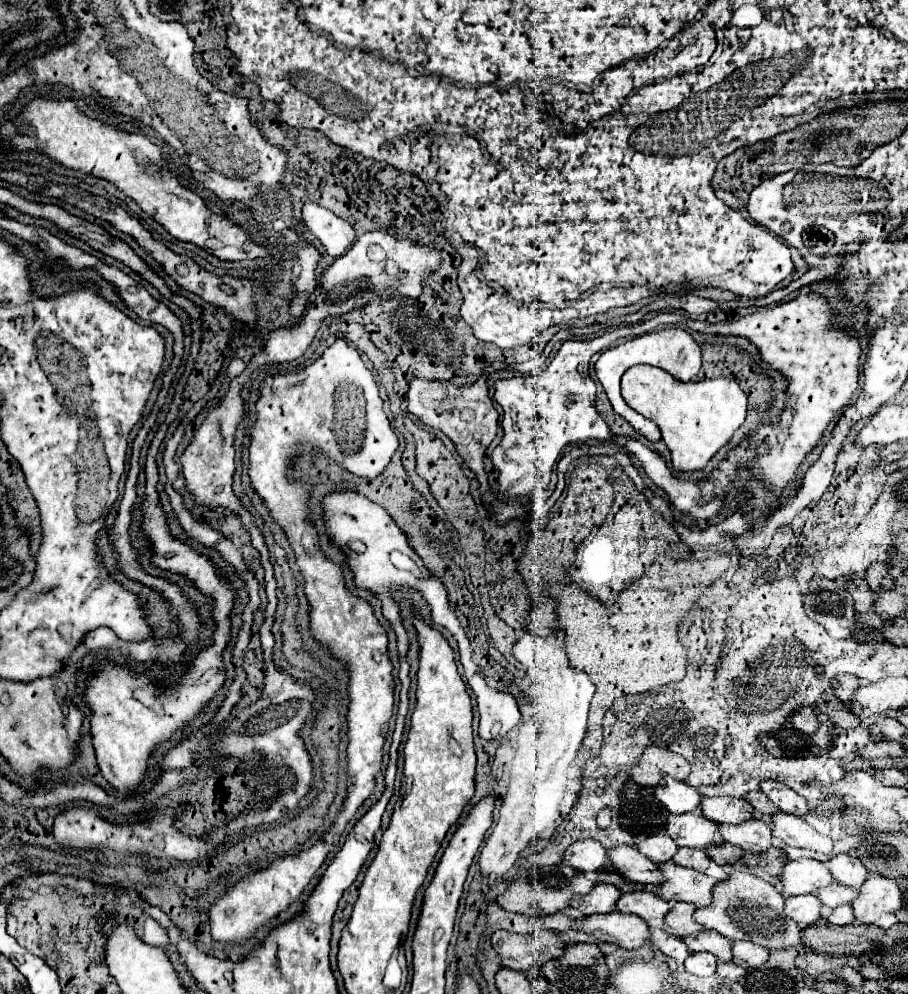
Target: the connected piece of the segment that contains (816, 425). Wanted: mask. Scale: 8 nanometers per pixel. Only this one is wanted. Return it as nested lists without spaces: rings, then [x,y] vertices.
[[[808,293],[798,295],[788,303],[756,311],[738,321],[722,323],[722,327],[750,329],[718,329],[718,325],[706,323],[702,323],[702,329],[698,329],[700,333],[708,335],[736,335],[750,339],[750,343],[758,349],[760,359],[766,361],[778,373],[782,373],[788,381],[788,399],[784,405],[784,413],[778,421],[778,441],[750,441],[756,443],[756,447],[736,447],[730,459],[730,463],[734,463],[734,473],[738,473],[738,469],[746,465],[752,467],[752,473],[762,473],[768,483],[768,489],[776,497],[790,481],[794,481],[794,473],[802,465],[804,457],[820,441],[832,417],[850,403],[858,387],[860,343],[846,331],[838,331],[832,325],[834,317],[836,315],[828,311],[826,297],[818,293]]]

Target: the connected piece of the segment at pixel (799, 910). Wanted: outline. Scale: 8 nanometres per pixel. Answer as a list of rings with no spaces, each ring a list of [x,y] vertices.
[[[798,895],[798,897],[788,897],[784,905],[784,913],[800,925],[800,929],[812,925],[818,917],[822,917],[822,903],[818,901],[816,895]]]

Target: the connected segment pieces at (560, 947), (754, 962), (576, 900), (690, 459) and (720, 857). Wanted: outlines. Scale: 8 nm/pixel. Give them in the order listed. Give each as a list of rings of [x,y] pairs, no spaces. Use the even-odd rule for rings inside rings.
[[[540,929],[532,935],[496,931],[492,933],[490,943],[500,957],[502,967],[524,973],[560,957],[564,951],[564,943],[558,939],[558,933],[548,929]]]
[[[734,941],[732,945],[732,963],[750,969],[750,967],[762,967],[768,959],[768,949],[748,943],[748,941]]]
[[[596,883],[590,893],[572,897],[570,905],[578,909],[582,915],[594,915],[594,913],[612,913],[616,909],[616,901],[620,897],[620,891],[614,885],[608,883]]]
[[[634,365],[624,373],[622,397],[632,409],[660,427],[662,439],[672,453],[672,465],[678,471],[706,467],[712,455],[732,439],[746,417],[746,393],[734,379],[680,383],[652,365]]]
[[[720,843],[720,845],[710,845],[708,849],[704,849],[712,861],[716,861],[718,865],[734,865],[740,857],[742,857],[742,849],[738,845],[728,845],[728,843]]]

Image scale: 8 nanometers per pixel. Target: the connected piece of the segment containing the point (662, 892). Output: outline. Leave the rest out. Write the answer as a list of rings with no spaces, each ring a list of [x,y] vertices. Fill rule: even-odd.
[[[674,863],[658,865],[658,869],[664,873],[664,881],[658,885],[656,895],[664,901],[684,901],[696,907],[712,903],[712,887],[716,885],[714,879]]]

